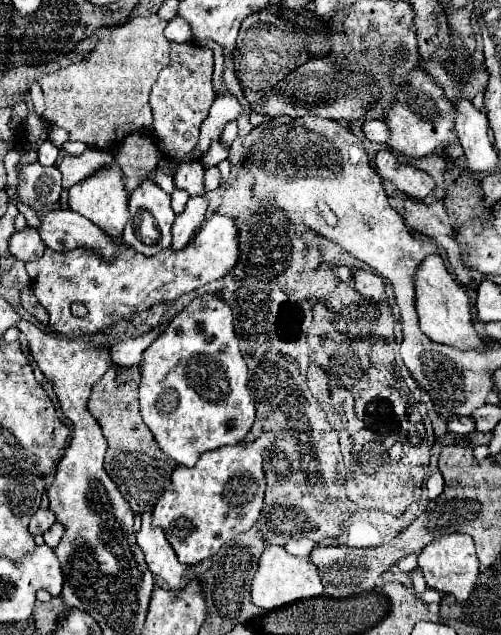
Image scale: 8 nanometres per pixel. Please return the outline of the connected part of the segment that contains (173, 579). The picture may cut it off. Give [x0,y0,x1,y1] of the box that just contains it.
[136,513,188,589]

